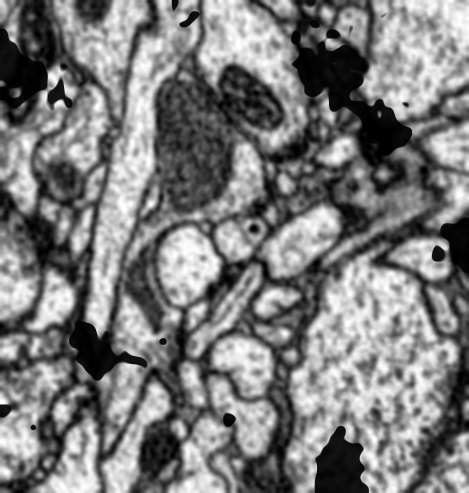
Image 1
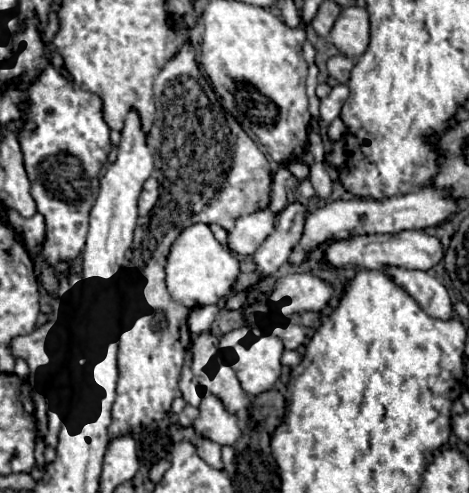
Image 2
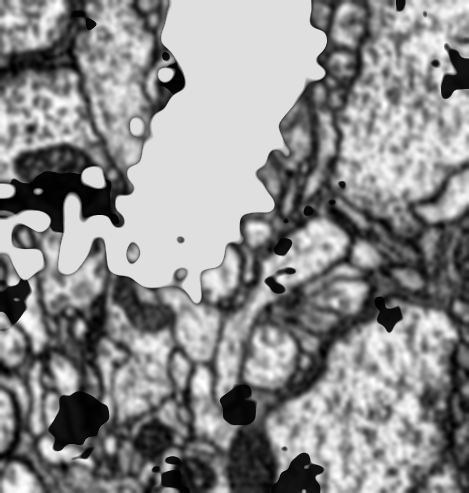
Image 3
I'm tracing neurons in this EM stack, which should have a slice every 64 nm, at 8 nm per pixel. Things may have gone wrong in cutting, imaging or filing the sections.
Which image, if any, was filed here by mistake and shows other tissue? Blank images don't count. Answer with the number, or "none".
none

